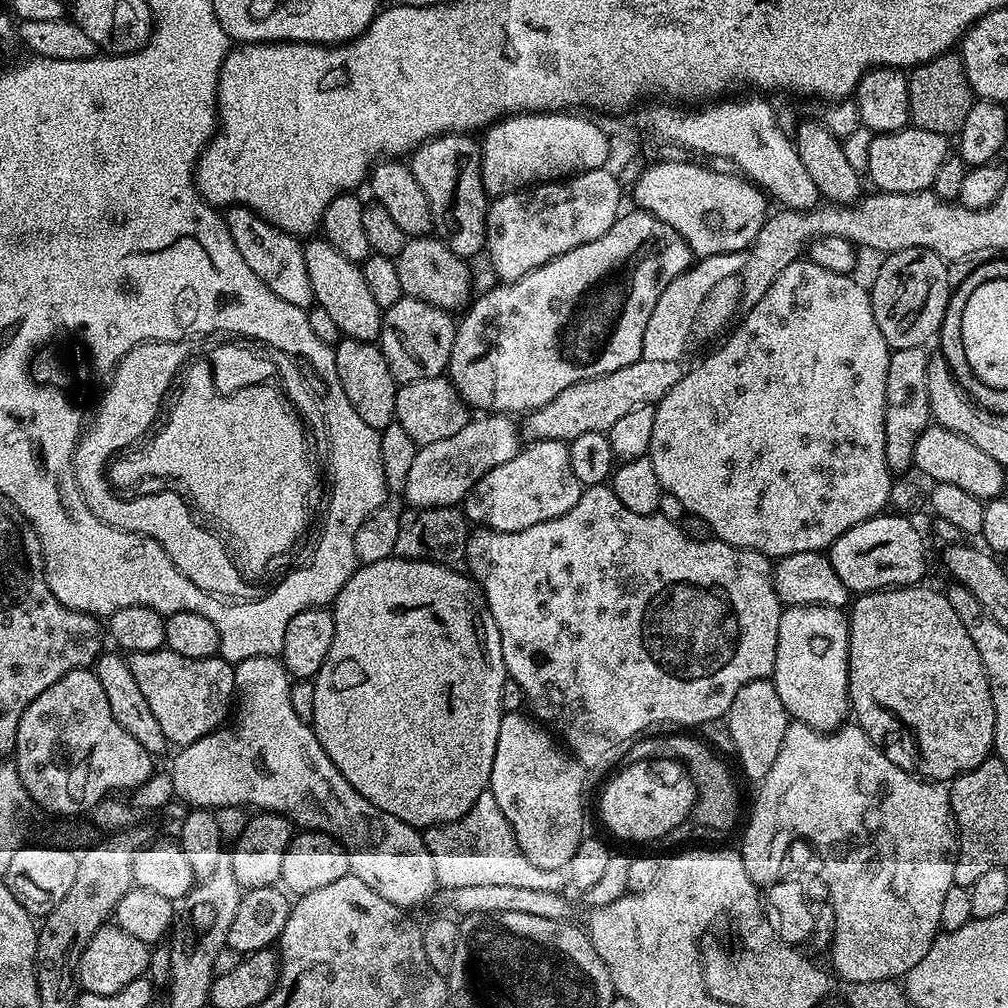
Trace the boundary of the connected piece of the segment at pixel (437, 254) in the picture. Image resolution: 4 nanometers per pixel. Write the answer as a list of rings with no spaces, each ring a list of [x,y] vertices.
[[[435,235],[409,238],[394,259],[405,296],[426,302],[430,306],[445,308],[453,314],[469,307],[474,291],[472,292],[472,276],[464,265],[467,264],[465,257],[454,254],[450,246],[443,244]]]

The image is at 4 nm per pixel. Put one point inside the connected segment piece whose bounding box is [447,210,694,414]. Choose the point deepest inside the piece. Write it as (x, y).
(582, 315)

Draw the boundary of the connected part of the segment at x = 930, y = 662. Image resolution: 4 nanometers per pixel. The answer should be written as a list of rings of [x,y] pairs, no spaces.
[[[909,586],[907,588],[881,588],[878,592],[866,592],[857,595],[850,604],[848,616],[848,703],[851,715],[860,729],[880,748],[884,749],[886,758],[894,762],[902,770],[913,773],[933,782],[951,782],[966,770],[974,770],[987,756],[993,755],[996,735],[994,734],[994,702],[988,675],[984,669],[982,658],[978,654],[978,646],[970,634],[966,634],[966,626],[958,619],[954,606],[950,606],[947,595],[943,591],[935,592],[925,586]]]

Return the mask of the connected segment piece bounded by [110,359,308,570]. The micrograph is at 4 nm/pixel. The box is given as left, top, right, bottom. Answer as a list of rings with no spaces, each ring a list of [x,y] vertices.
[[[207,359],[195,360],[183,369],[184,385],[164,429],[145,446],[144,453],[136,452],[129,460],[113,459],[110,476],[117,485],[125,484],[128,488],[142,483],[144,476],[169,476],[177,480],[180,488],[196,496],[198,506],[232,531],[234,542],[238,542],[239,561],[244,568],[254,570],[264,560],[270,560],[272,553],[282,551],[302,526],[304,488],[308,488],[308,464],[304,464],[304,448],[300,448],[306,439],[300,425],[302,416],[272,382],[227,394],[220,392],[214,386],[211,363]]]

